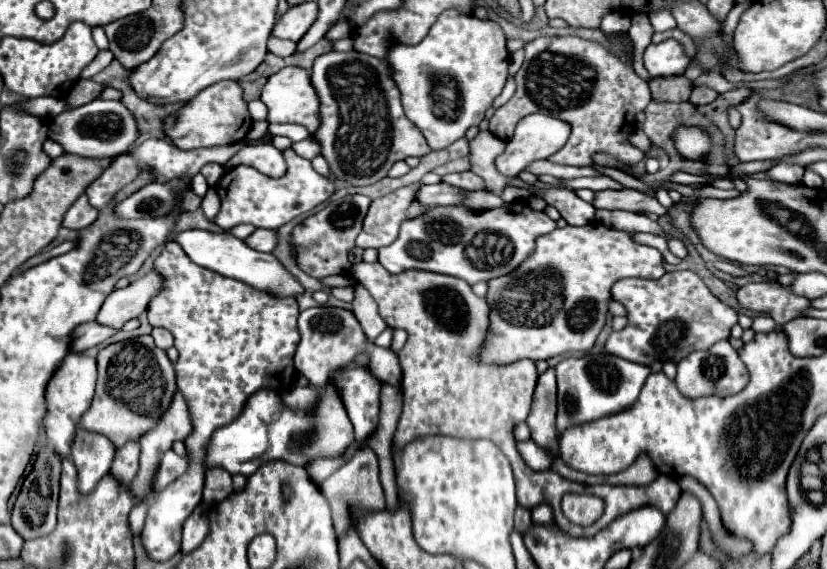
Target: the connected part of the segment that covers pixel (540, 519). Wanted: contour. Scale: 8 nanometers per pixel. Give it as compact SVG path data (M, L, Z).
M540 504L532 510L532 524L544 524L544 526L550 526L554 520L552 520L552 508L548 504Z

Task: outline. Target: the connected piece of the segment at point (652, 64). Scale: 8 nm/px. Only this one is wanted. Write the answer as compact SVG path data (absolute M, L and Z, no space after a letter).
M664 40L660 44L650 44L644 50L644 66L652 78L682 76L690 64L684 46L678 40Z

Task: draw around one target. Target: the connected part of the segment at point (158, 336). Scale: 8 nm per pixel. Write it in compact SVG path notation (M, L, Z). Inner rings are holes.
M154 328L152 336L154 336L154 342L158 344L158 348L162 348L162 350L168 350L174 344L174 336L166 328Z

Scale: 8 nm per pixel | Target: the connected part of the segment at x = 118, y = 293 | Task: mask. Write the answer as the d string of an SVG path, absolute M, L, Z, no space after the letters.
M150 272L144 278L132 282L128 288L114 290L102 304L96 322L120 330L124 322L138 318L140 312L146 310L150 298L160 290L160 282L160 276L156 272Z

